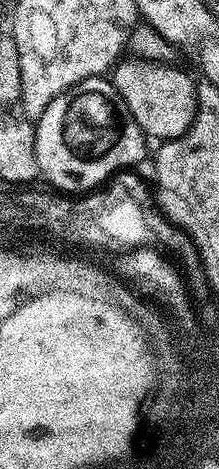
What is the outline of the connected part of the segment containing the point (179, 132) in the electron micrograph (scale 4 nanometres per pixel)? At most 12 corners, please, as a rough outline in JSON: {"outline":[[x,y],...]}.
{"outline":[[120,60],[115,89],[148,138],[182,137],[199,108],[175,63]]}

